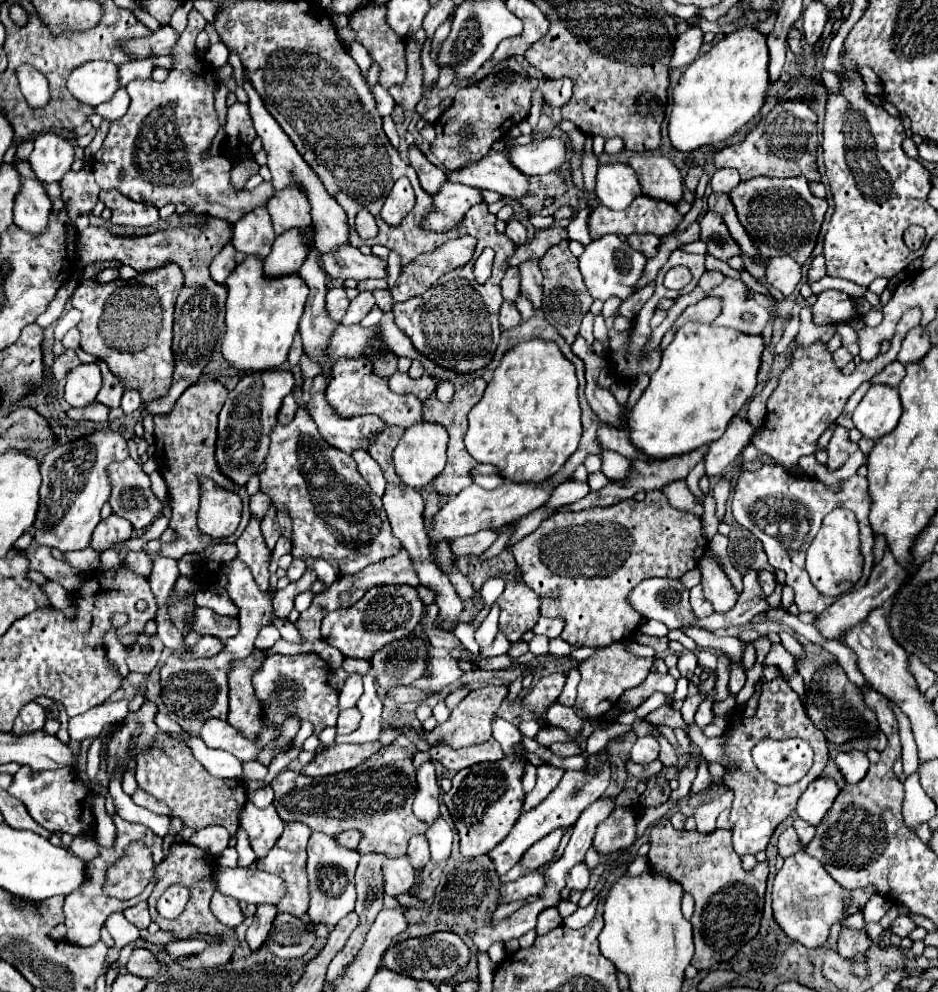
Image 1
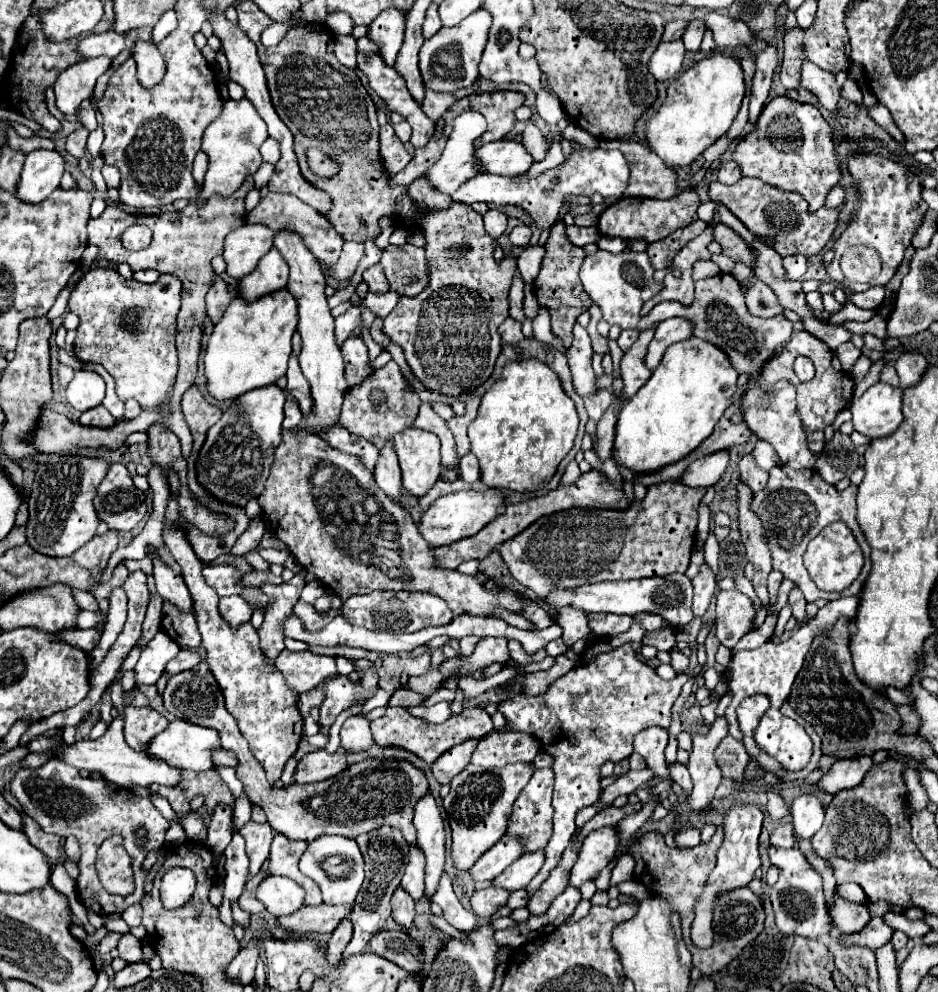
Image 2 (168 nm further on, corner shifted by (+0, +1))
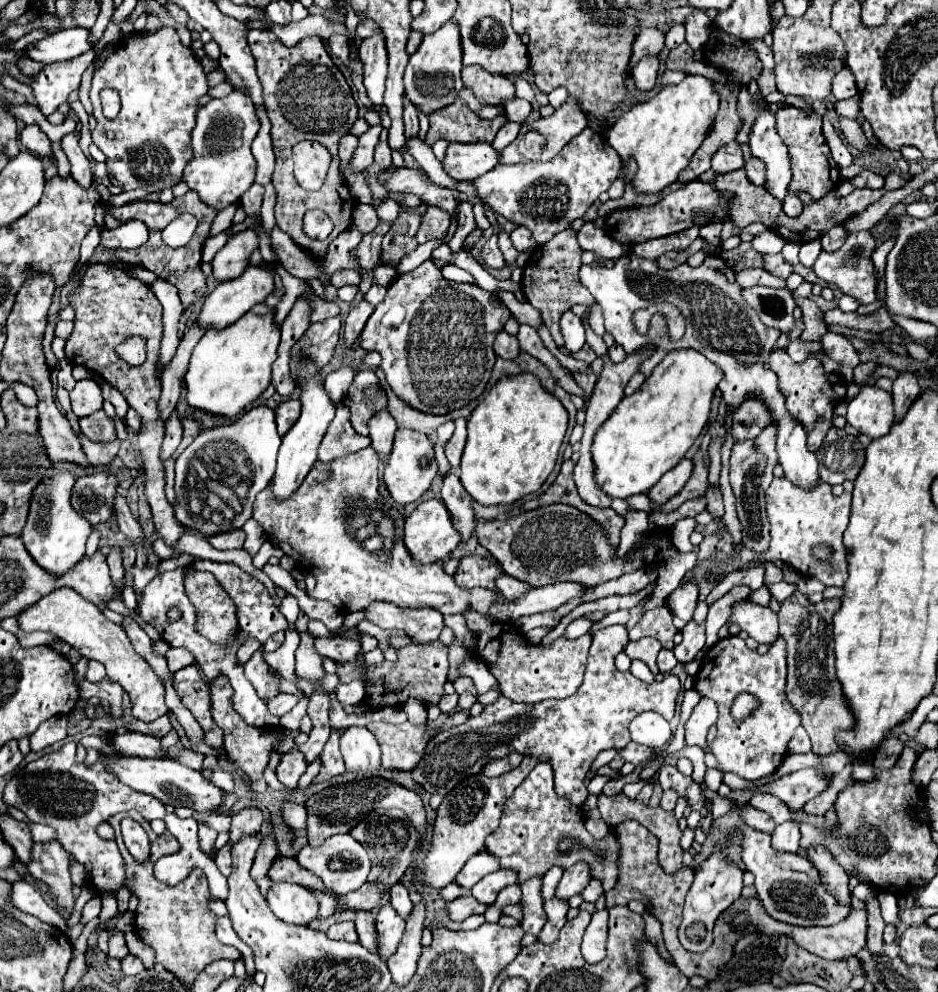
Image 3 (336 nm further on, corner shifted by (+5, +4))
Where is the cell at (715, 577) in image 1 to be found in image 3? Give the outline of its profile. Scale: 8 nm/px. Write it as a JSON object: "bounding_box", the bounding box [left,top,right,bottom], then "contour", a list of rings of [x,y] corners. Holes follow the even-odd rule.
{"bounding_box":[725,599,777,643],"contour":[[[745,599],[733,603],[725,627],[731,623],[739,625],[741,631],[747,631],[757,643],[773,643],[777,639],[777,615],[769,607],[761,607],[753,601]]]}

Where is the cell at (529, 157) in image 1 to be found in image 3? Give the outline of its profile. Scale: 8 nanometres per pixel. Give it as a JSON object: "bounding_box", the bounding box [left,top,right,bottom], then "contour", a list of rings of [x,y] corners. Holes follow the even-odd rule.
{"bounding_box":[443,143,501,181],"contour":[[[449,143],[443,169],[457,181],[473,181],[491,171],[501,153],[491,143]]]}

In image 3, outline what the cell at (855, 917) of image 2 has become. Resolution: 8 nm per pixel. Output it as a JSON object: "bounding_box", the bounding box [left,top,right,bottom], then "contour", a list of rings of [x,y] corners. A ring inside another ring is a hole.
{"bounding_box":[807,847,851,905],"contour":[[[819,847],[819,849],[807,849],[807,857],[817,865],[817,871],[821,875],[821,883],[823,887],[843,905],[851,905],[851,891],[847,887],[849,883],[849,875],[843,873],[843,867],[839,863],[835,863],[835,859],[831,857],[831,853],[827,853],[827,849]]]}

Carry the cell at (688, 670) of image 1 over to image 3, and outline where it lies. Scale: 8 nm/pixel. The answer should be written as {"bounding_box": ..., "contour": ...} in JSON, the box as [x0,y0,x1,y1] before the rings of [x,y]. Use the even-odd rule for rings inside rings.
{"bounding_box":[657,649,675,673],"contour":[[[661,649],[659,651],[659,657],[657,657],[657,667],[659,667],[659,671],[661,673],[669,673],[673,667],[675,667],[675,655],[673,655],[673,651],[669,651],[669,649]]]}

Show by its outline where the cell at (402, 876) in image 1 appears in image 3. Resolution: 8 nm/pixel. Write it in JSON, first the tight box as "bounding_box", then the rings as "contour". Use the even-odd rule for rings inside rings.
{"bounding_box":[377,901,405,959],"contour":[[[391,901],[381,905],[377,913],[377,933],[379,933],[379,955],[387,959],[395,953],[401,937],[403,937],[405,921],[403,917],[391,907]]]}

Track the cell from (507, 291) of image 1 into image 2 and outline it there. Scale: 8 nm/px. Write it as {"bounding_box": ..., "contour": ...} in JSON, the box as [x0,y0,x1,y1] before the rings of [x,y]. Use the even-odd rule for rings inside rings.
{"bounding_box":[510,278,524,322],"contour":[[[516,278],[510,286],[510,316],[518,322],[524,322],[522,302],[524,302],[524,282],[520,278]]]}

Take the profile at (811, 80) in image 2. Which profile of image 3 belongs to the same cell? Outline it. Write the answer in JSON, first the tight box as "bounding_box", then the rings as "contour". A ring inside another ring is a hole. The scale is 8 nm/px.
{"bounding_box":[837,115,867,151],"contour":[[[839,115],[837,119],[839,119],[839,129],[841,129],[841,133],[845,135],[847,143],[853,145],[855,149],[861,149],[861,151],[863,151],[863,149],[867,147],[867,137],[865,137],[861,125],[859,125],[855,119],[847,119],[847,117],[843,117],[843,115]]]}

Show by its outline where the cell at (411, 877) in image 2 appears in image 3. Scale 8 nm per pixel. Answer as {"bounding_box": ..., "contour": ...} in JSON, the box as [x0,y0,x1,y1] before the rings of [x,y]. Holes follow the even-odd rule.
{"bounding_box":[391,883,411,919],"contour":[[[395,883],[393,887],[391,887],[391,905],[393,905],[393,909],[397,911],[397,913],[401,913],[401,917],[403,919],[407,919],[407,913],[411,911],[411,899],[409,899],[409,893],[407,893],[407,889],[405,889],[405,885],[403,883]]]}

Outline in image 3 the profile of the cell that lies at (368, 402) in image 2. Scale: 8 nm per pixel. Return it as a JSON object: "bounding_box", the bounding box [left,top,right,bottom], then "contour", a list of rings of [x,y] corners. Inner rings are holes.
{"bounding_box":[343,369,389,435],"contour":[[[371,369],[359,371],[355,375],[343,403],[351,409],[351,425],[361,435],[369,435],[367,423],[375,413],[389,409],[387,395],[379,385],[379,377]]]}

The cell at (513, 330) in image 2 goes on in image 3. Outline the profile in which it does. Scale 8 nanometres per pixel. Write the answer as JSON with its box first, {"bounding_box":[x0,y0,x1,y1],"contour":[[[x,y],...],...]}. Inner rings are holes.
{"bounding_box":[493,331,519,359],"contour":[[[501,331],[495,339],[495,345],[493,345],[495,353],[503,359],[511,359],[511,357],[517,357],[519,355],[519,341],[517,337],[509,335],[507,331]]]}

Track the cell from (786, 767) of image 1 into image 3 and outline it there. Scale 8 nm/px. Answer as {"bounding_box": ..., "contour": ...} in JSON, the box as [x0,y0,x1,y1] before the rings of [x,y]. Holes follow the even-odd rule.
{"bounding_box":[695,637,801,781],"contour":[[[741,637],[721,639],[715,647],[709,649],[709,653],[707,653],[703,665],[701,665],[701,671],[697,673],[695,689],[701,695],[711,697],[719,705],[717,739],[713,741],[713,745],[709,745],[709,749],[719,759],[719,769],[721,771],[731,771],[731,773],[735,773],[735,775],[739,775],[739,777],[743,777],[747,781],[757,781],[761,777],[773,775],[777,771],[777,767],[783,763],[783,757],[785,757],[785,751],[787,751],[787,741],[801,723],[799,713],[795,713],[795,709],[789,705],[789,701],[785,697],[785,677],[787,677],[787,643],[785,643],[783,637],[779,637],[765,655],[759,655],[757,651],[749,649]],[[743,691],[753,693],[761,701],[761,707],[747,721],[735,723],[731,719],[731,715],[729,715],[729,707],[733,705],[733,699]]]}

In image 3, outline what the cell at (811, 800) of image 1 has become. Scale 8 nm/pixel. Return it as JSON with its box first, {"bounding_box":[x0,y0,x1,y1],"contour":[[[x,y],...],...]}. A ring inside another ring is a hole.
{"bounding_box":[773,821,801,853],"contour":[[[785,821],[785,823],[777,825],[775,831],[773,831],[773,845],[779,851],[797,853],[799,851],[799,841],[801,841],[801,831],[799,831],[797,821]]]}

